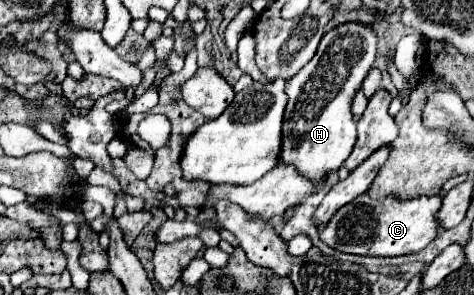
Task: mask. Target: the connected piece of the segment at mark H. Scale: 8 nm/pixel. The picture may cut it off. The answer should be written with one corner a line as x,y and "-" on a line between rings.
360,23
340,25
338,29
332,29
322,37
314,59
308,65
304,65
294,75
294,79
286,81
284,91
288,95
288,103
286,103
284,123
282,123
282,151
278,155
278,161
292,165
300,175
310,179
312,183
322,181
330,173
338,171
342,163
348,159
356,143
356,121
350,113
350,101
376,59
376,45
378,45
376,33
370,27

